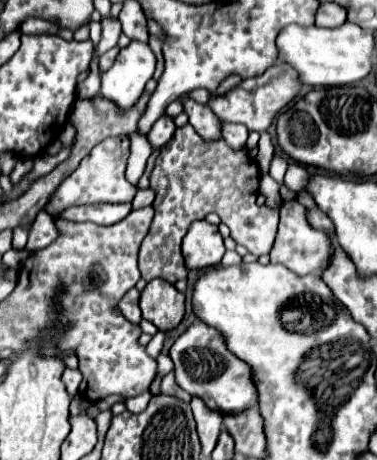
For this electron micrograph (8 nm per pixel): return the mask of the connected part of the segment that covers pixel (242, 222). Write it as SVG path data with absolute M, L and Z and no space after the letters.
M189 123L185 127L179 127L173 139L161 149L149 177L151 189L155 191L155 217L139 251L141 277L145 281L163 277L169 283L187 279L181 241L187 235L189 225L197 219L205 219L207 213L217 213L221 221L231 229L235 243L247 247L249 253L257 257L269 253L277 235L279 209L257 207L255 199L259 193L259 179L259 167L249 157L247 145L233 149L223 139L201 139Z

